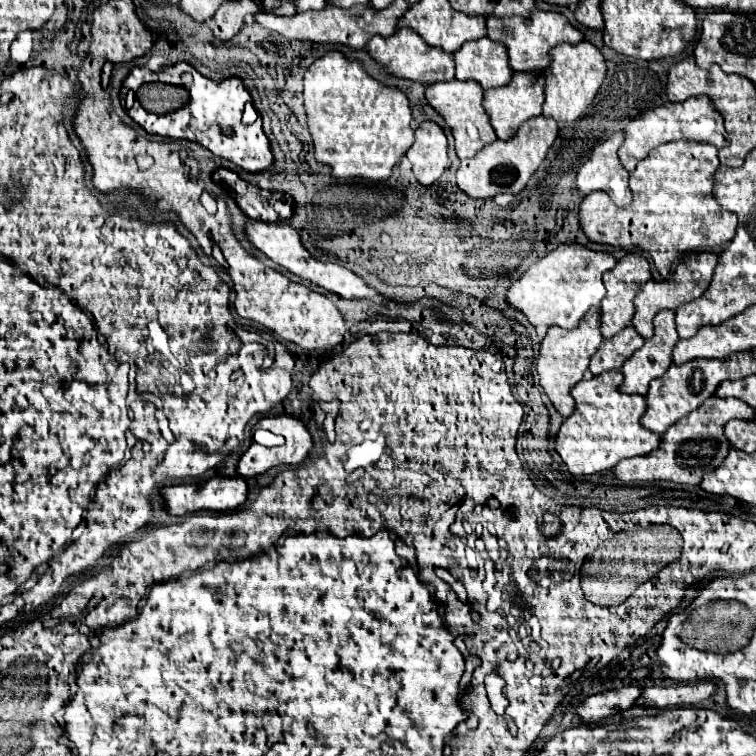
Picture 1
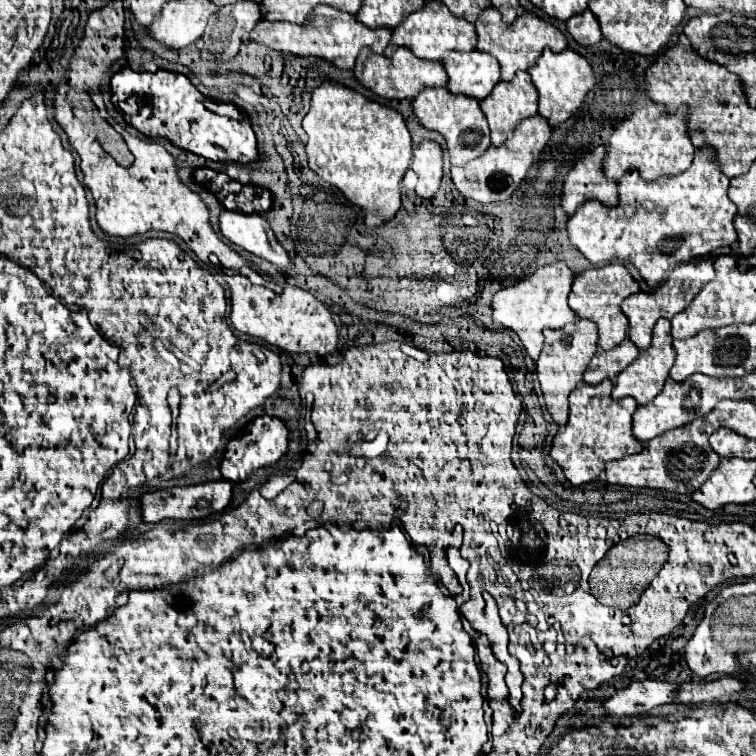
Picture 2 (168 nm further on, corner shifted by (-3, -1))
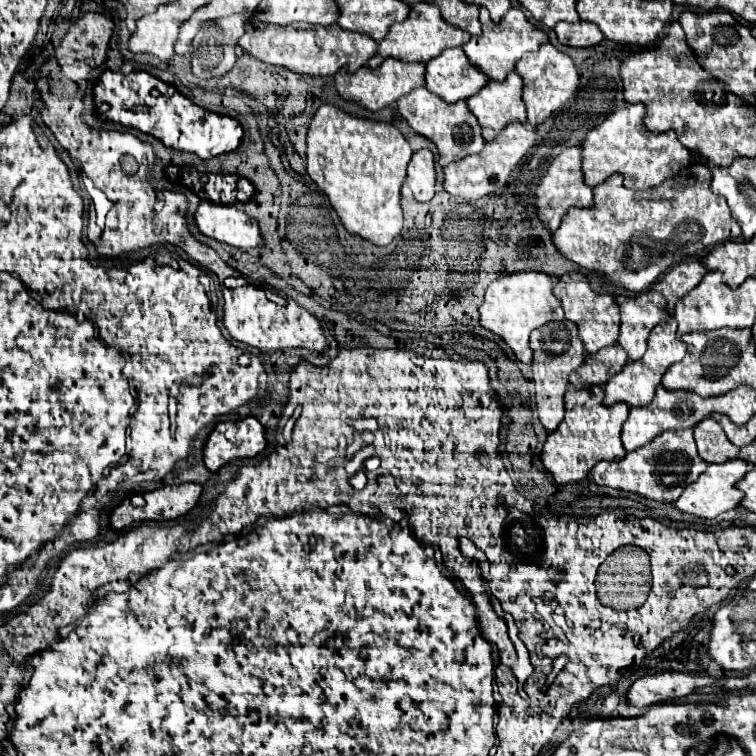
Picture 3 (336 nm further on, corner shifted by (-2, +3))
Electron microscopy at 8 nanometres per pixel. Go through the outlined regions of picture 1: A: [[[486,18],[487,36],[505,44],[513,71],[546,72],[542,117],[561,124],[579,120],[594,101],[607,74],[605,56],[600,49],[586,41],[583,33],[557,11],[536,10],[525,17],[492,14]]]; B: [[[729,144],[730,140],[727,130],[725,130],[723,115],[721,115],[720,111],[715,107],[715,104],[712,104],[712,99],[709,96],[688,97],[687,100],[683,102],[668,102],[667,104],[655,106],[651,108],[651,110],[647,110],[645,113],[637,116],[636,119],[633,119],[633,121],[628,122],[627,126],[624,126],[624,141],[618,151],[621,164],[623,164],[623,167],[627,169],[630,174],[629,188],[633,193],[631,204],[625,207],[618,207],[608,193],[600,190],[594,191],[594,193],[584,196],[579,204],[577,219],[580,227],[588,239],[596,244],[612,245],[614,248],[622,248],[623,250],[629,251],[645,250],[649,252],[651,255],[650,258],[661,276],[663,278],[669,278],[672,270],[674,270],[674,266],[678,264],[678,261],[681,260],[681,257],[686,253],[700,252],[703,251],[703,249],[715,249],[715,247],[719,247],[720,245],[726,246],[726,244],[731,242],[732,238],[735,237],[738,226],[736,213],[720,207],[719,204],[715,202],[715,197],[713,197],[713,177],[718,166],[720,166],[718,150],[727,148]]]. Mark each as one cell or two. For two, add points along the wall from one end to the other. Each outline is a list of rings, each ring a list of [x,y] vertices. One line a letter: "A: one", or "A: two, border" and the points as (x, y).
A: two, border (584, 40), (557, 44), (549, 52), (551, 59), (546, 71)
B: two, border (717, 150), (712, 144), (707, 142), (687, 139), (672, 140), (655, 146), (630, 174)

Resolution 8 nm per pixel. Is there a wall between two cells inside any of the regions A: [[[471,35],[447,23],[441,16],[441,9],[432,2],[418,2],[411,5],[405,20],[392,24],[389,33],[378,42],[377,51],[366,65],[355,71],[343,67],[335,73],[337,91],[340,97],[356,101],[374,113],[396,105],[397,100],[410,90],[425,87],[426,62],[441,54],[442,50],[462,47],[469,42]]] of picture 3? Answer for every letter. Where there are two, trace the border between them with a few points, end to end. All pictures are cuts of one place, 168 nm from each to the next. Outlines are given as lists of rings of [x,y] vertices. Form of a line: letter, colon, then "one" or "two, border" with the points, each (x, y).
A: two, border (425, 63), (387, 57), (376, 67), (365, 65)

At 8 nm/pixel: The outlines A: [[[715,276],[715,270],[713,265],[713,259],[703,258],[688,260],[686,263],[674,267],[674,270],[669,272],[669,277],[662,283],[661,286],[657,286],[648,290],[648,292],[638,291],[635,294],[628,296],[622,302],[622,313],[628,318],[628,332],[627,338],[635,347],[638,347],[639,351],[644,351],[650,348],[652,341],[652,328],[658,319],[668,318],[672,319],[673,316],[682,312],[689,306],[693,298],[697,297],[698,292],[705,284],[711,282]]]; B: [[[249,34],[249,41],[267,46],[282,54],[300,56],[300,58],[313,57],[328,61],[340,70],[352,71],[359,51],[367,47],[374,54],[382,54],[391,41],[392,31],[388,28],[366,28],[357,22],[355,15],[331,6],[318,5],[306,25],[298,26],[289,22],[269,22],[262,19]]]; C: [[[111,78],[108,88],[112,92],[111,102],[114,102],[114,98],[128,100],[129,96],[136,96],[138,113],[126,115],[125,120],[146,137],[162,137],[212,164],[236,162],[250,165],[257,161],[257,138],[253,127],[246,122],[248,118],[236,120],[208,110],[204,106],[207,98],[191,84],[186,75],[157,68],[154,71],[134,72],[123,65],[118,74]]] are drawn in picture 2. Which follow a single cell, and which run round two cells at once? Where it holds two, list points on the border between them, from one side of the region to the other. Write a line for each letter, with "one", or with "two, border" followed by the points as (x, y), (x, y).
A: one
B: one
C: one

